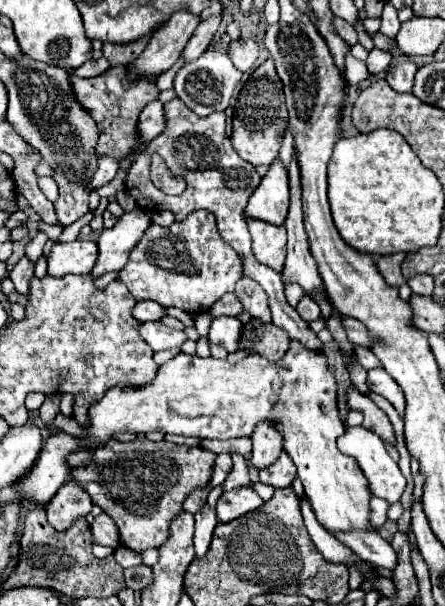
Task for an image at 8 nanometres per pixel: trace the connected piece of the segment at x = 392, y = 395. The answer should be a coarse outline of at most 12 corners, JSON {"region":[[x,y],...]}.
{"region":[[383,368],[367,370],[367,384],[405,412],[403,392]]}

